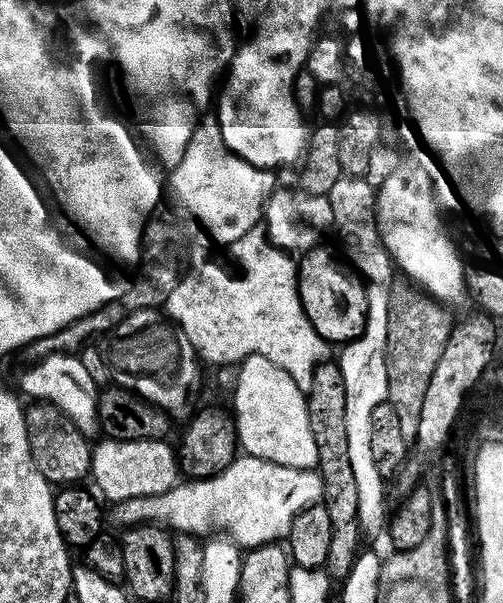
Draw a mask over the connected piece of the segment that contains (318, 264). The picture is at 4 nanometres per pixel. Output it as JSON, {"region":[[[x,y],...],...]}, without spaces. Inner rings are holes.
{"region":[[[316,246],[304,251],[303,261],[298,261],[299,304],[303,307],[303,314],[311,325],[311,331],[320,341],[332,340],[335,344],[343,344],[346,340],[354,341],[360,335],[359,323],[363,320],[363,304],[365,305],[363,284],[346,263],[339,264],[338,258],[323,247]]]}

